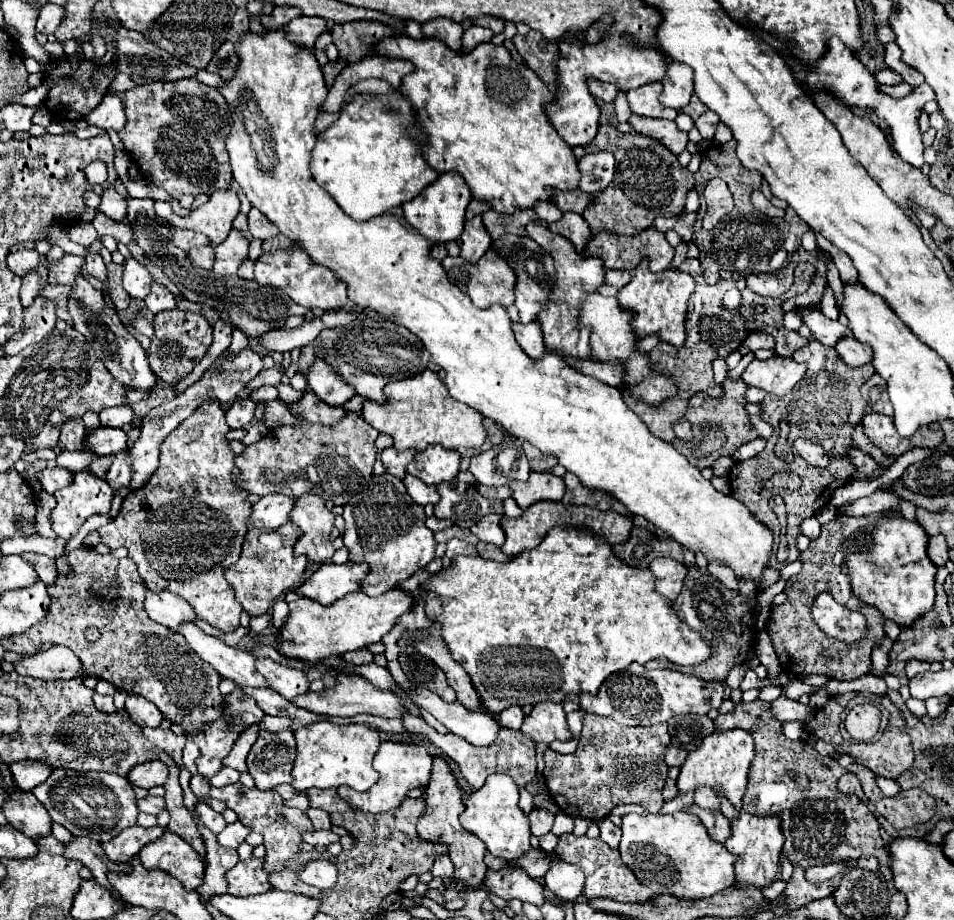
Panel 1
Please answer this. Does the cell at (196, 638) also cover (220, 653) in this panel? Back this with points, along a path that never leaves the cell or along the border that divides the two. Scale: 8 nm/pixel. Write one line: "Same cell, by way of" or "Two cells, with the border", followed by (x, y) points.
Same cell, by way of (208, 649)

